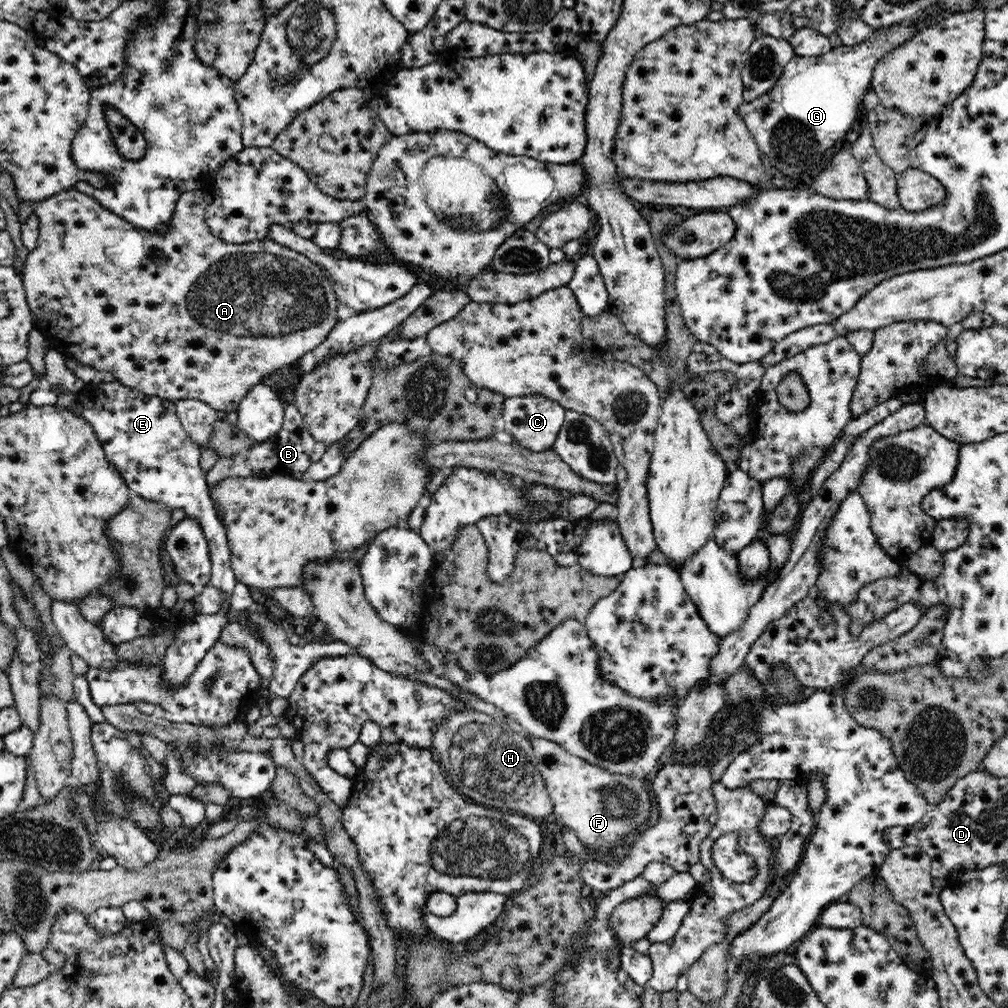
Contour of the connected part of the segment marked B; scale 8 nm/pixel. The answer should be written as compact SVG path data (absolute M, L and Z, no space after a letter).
M288 403L284 408L283 425L279 433L270 437L266 442L262 441L245 452L235 454L233 457L218 459L215 465L205 473L205 479L209 490L222 482L224 478L255 478L272 477L275 475L286 475L300 479L308 470L310 464L314 464L327 449L327 445L318 442L306 428L302 413L296 409L295 403Z

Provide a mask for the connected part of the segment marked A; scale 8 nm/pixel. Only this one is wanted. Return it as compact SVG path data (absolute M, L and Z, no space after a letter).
M74 187L35 202L33 208L33 213L40 222L38 238L23 264L21 277L28 306L35 318L35 329L45 338L50 348L58 351L65 358L73 357L96 370L110 372L116 381L130 390L169 401L201 400L214 410L222 410L226 413L237 412L240 401L255 384L262 382L263 378L271 372L296 363L299 358L315 350L326 340L330 330L339 321L336 316L338 301L334 284L332 285L328 280L326 272L319 264L272 239L236 244L224 242L210 233L205 220L207 204L204 199L204 189L182 193L176 201L172 220L158 232L135 228L124 218L119 218L110 210L104 209L104 206L100 205L94 197Z

